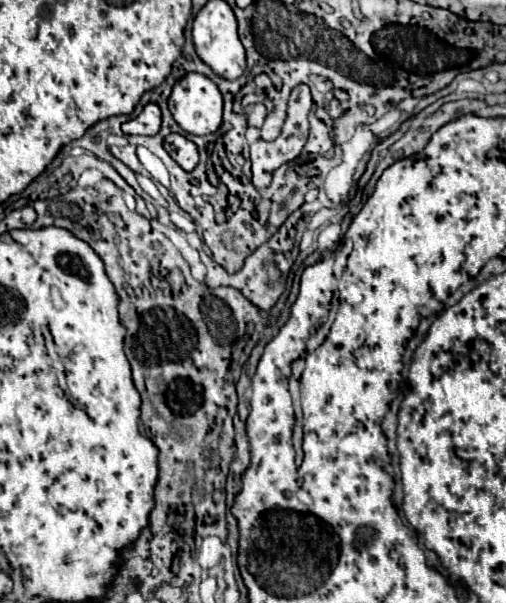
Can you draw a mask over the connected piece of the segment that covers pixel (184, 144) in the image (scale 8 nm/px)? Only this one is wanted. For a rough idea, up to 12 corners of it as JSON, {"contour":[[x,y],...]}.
{"contour":[[172,133],[164,147],[184,169],[194,171],[200,153],[196,143]]}

